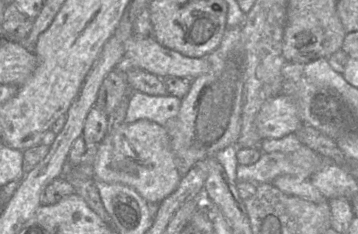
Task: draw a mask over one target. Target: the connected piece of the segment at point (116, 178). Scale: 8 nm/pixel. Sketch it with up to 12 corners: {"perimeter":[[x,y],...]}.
{"perimeter":[[121,123],[95,177],[159,204],[181,179],[167,130]]}

